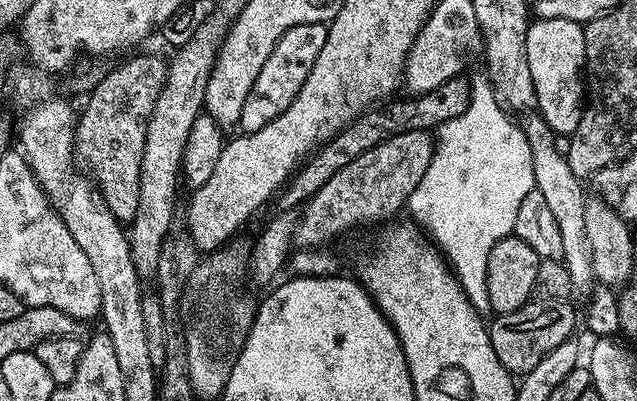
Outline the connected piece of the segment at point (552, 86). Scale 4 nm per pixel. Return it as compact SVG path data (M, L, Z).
M572 19L531 20L526 32L526 50L538 112L556 135L574 133L584 108L585 28Z

